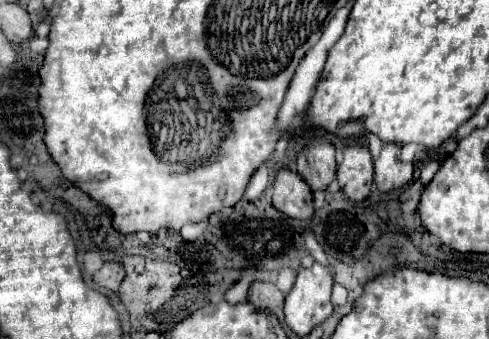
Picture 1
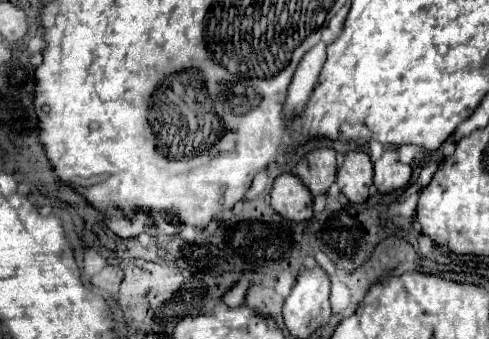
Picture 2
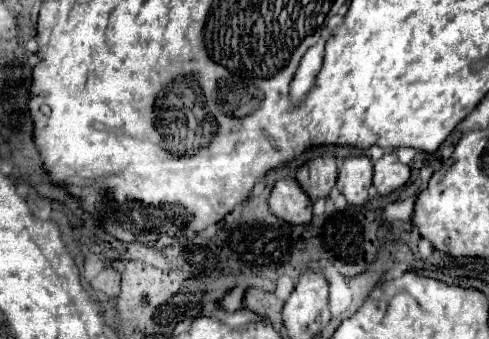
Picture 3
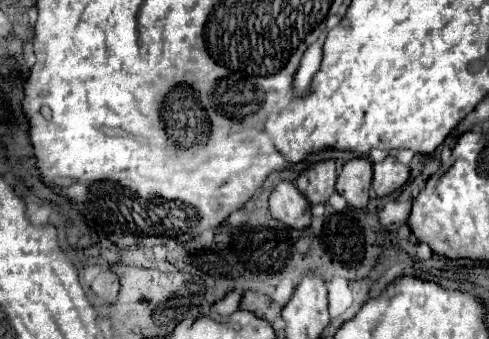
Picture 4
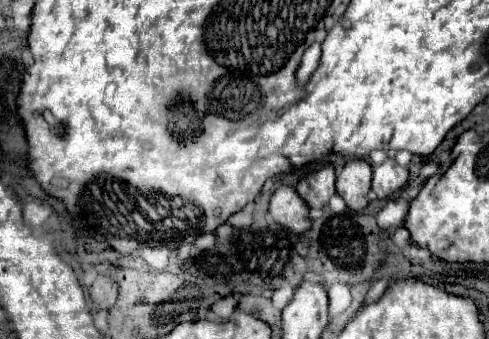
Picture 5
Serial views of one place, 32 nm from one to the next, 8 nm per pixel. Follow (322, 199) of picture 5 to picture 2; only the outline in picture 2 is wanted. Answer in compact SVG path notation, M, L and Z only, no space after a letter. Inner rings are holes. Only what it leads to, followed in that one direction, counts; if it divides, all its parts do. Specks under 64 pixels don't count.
M316 148L300 158L296 176L304 180L312 196L326 194L336 180L336 152L332 148Z

